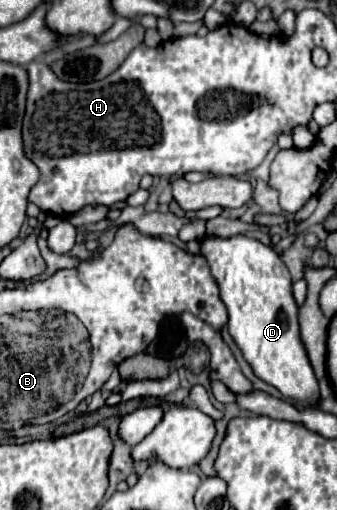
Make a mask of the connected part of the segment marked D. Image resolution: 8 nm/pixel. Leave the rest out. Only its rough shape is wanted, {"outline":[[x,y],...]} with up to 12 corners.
{"outline":[[247,236],[201,252],[253,372],[315,406],[287,266]]}

